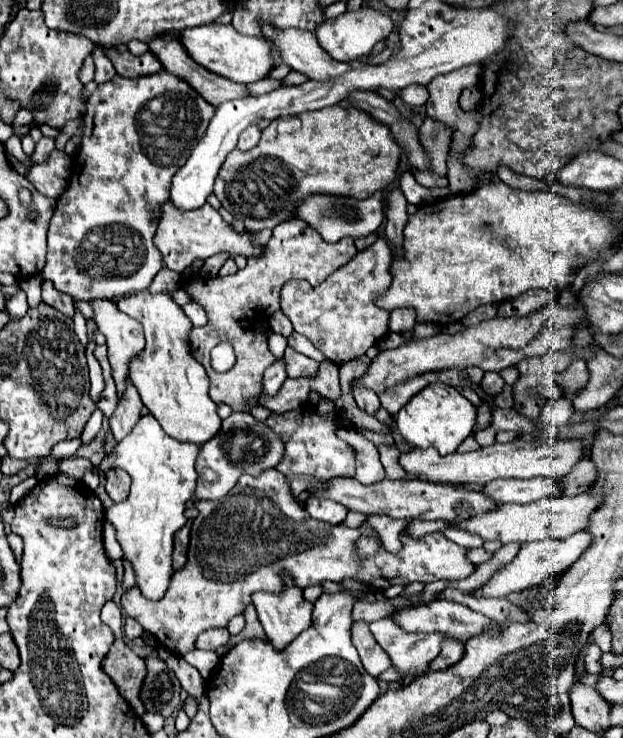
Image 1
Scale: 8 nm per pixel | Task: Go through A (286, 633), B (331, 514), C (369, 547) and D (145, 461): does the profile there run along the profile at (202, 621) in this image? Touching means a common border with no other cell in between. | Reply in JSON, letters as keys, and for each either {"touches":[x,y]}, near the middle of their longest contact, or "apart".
{"A":{"touches":[281,583]},"B":{"touches":[320,519]},"C":{"touches":[369,537]},"D":{"touches":[152,599]}}

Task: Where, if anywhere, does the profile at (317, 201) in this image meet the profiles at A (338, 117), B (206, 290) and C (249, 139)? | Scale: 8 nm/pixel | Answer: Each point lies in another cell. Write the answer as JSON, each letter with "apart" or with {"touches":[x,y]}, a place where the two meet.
{"A":{"touches":[336,194]},"B":{"touches":[319,234]},"C":"apart"}

